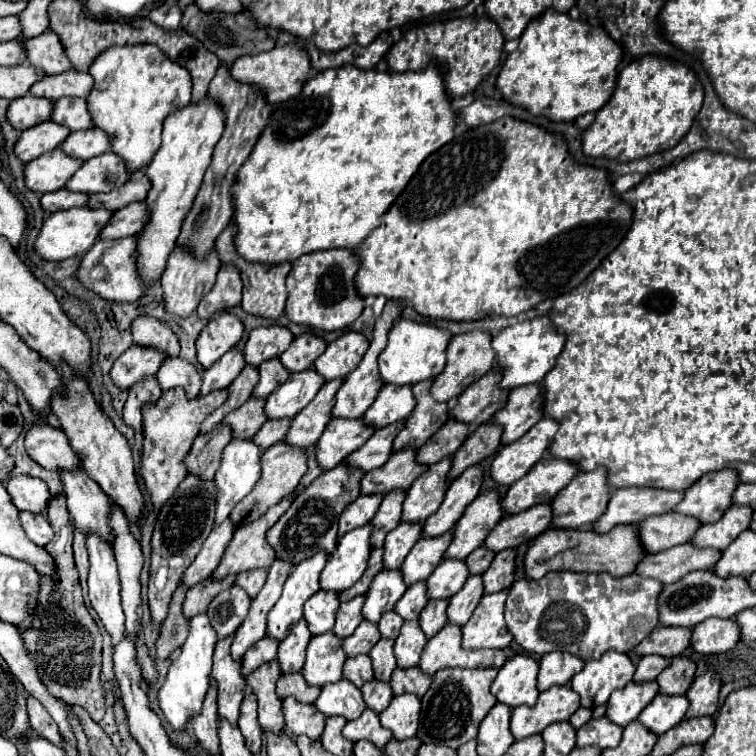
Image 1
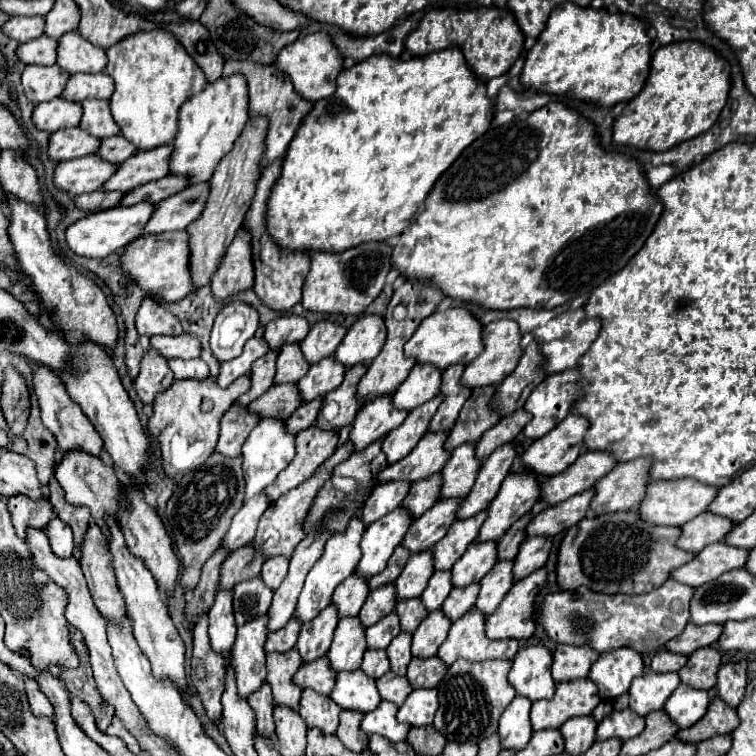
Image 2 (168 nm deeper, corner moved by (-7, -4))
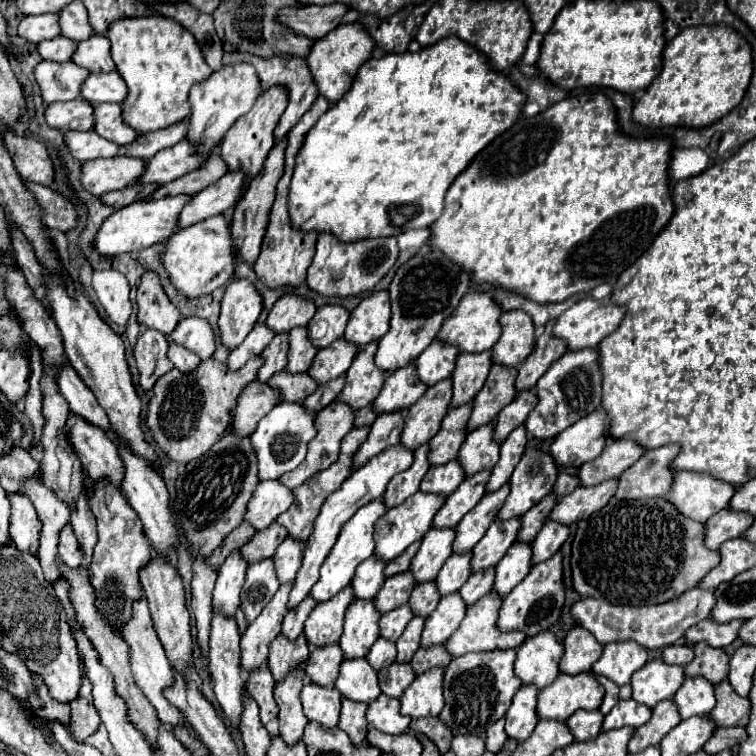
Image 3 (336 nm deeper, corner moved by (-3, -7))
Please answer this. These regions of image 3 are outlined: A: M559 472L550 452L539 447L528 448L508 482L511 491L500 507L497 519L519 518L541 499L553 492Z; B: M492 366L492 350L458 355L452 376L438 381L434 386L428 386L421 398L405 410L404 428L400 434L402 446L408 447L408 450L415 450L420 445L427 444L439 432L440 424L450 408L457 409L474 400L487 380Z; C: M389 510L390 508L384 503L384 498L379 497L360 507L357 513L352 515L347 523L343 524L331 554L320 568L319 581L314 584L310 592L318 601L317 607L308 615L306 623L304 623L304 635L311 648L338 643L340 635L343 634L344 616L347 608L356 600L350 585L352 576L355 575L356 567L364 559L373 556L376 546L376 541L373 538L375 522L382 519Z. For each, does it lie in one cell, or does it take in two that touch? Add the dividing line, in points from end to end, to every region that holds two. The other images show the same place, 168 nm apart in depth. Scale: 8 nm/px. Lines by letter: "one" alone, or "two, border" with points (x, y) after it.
A: one
B: two, border (452, 376), (451, 400), (448, 405), (450, 407)
C: two, border (349, 585), (347, 584), (326, 601), (318, 603)

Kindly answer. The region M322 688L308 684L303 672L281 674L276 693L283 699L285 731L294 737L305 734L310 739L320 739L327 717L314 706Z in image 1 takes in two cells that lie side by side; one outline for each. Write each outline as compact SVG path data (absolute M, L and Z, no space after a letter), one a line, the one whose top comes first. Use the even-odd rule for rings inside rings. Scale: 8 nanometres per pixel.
M291 672L290 674L281 674L277 680L276 693L279 698L295 697L296 700L303 703L313 704L321 694L322 688L308 684L304 678L303 672Z
M295 697L283 699L285 731L294 737L305 734L310 739L320 739L326 727L327 717L321 715L313 704L303 703Z

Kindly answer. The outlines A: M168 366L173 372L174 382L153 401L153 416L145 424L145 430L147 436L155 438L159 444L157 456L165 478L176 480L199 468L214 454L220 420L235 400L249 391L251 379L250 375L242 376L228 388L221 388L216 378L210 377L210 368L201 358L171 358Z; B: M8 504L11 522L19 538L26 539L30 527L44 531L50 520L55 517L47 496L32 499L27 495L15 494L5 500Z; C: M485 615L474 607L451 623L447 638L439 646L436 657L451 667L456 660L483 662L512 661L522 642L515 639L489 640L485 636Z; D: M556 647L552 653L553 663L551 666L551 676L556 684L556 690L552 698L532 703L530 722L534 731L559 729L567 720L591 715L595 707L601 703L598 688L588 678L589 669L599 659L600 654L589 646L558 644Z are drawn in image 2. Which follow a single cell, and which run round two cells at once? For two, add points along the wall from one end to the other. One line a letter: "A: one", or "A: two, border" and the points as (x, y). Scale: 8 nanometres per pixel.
A: two, border (210, 377), (202, 380), (189, 378), (174, 381)
B: one
C: one
D: two, border (587, 677), (561, 681), (556, 685)

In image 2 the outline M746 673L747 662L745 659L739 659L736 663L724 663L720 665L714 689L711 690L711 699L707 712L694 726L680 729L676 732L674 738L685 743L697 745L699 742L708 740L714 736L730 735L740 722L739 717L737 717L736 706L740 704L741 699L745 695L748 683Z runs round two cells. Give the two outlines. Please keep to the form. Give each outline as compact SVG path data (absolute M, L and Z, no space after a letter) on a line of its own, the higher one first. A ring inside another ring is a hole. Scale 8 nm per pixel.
M739 659L736 663L720 665L711 697L721 700L725 705L736 709L745 695L747 678L747 662Z
M711 697L707 712L690 728L680 729L675 733L677 740L697 745L714 736L730 735L739 725L736 709L725 705L721 700Z

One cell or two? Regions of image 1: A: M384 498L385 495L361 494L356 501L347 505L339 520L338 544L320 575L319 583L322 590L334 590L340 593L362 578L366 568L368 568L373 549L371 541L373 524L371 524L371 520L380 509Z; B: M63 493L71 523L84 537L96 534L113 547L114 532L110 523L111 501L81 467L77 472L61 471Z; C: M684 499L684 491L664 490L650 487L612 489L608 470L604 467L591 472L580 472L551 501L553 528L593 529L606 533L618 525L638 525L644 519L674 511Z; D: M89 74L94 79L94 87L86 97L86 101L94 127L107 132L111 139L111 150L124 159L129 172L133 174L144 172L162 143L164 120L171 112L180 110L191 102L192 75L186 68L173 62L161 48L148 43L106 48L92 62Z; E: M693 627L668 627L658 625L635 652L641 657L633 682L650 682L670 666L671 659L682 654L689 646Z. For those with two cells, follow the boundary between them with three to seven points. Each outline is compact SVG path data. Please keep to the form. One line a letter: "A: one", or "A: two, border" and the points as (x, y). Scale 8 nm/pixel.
A: two, border (370, 523), (359, 525), (339, 537)
B: one
C: two, border (613, 489), (605, 510), (591, 528)
D: one
E: two, border (641, 657), (644, 654), (656, 653), (670, 659)

